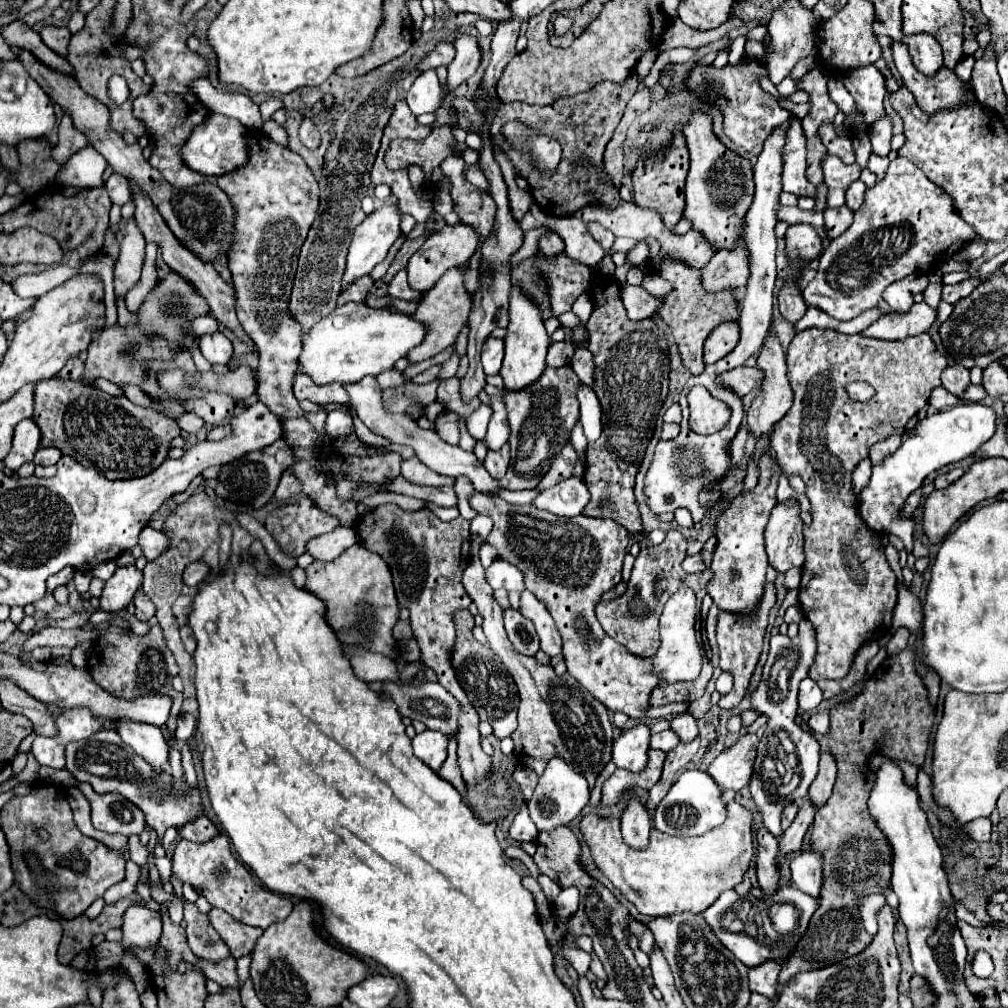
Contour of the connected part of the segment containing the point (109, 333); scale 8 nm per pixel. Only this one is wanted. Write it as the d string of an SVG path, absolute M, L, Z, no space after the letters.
M167 272L155 282L141 308L137 310L137 324L129 326L109 326L99 332L99 336L89 344L85 370L81 376L83 384L93 386L97 378L105 378L113 384L135 384L141 386L147 380L147 364L153 360L173 360L181 350L185 350L185 340L191 340L199 346L199 336L185 332L185 326L191 324L197 316L207 316L209 304L195 290L195 286L177 272Z

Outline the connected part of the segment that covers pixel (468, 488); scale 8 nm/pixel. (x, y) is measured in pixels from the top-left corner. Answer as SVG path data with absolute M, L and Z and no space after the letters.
M460 475L456 478L454 490L458 497L457 508L459 508L461 516L463 516L463 518L475 518L477 512L469 506L469 499L475 492L473 485L465 476Z

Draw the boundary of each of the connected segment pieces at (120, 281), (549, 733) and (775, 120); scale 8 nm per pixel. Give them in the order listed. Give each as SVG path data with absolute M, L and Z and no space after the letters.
M121 218L119 232L123 234L121 240L121 254L115 264L115 294L125 296L129 288L141 276L141 266L145 258L145 238L135 222L135 218Z
M479 534L469 536L469 562L463 572L463 586L471 600L477 604L479 614L483 616L483 632L489 640L489 648L493 654L501 658L507 672L515 680L519 690L519 728L511 734L515 742L515 758L519 764L531 768L537 776L543 774L547 762L555 756L563 758L573 770L583 774L589 782L589 788L595 786L599 772L611 762L611 746L613 746L613 730L607 708L591 696L575 678L563 674L561 678L555 674L551 666L539 664L535 658L525 658L517 654L505 634L503 628L503 608L493 598L493 588L485 580L485 568L479 560L479 550L485 544Z
M743 58L739 64L727 64L723 68L715 66L695 66L691 74L685 80L685 86L691 96L697 94L697 100L711 104L721 110L723 114L723 130L725 134L743 150L751 154L761 154L765 140L771 136L771 132L785 124L791 116L789 110L781 108L779 102L761 88L759 80L767 78L769 72L765 64L757 58Z

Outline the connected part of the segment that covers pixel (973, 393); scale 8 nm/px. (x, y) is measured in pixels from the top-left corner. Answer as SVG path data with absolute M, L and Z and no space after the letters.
M969 386L967 390L965 390L965 394L963 396L959 396L959 400L969 400L969 402L979 402L979 400L983 400L983 398L987 398L989 394L987 394L987 390L983 388L983 386Z

